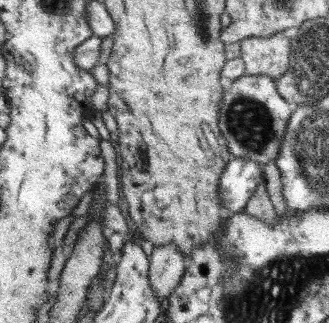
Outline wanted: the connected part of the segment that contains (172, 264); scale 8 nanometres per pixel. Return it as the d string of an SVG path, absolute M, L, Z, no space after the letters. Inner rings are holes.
M178 244L154 248L151 258L150 280L158 298L166 300L180 286L187 272L188 261Z

